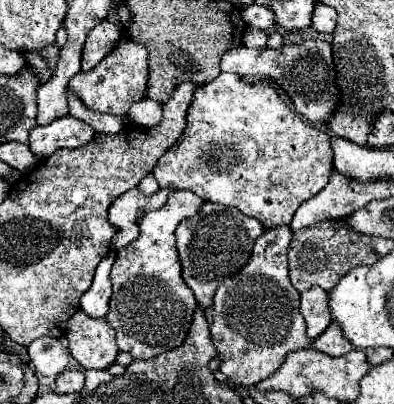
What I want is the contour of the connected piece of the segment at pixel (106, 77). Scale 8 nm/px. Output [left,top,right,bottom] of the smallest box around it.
[70,39,148,115]

